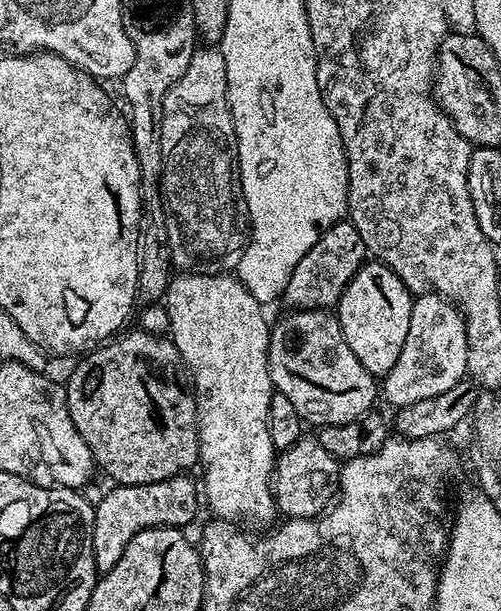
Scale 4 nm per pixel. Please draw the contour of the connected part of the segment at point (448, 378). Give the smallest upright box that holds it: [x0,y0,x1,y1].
[382,292,468,408]

